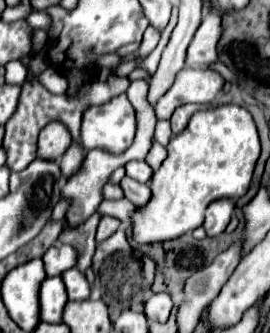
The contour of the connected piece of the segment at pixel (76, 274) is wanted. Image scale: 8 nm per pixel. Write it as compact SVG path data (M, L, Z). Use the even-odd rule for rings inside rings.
M78 267L68 269L68 271L62 275L62 281L64 281L64 285L66 285L66 291L68 291L68 299L70 299L70 301L88 299L90 293L92 293L90 283L86 281L86 275L84 275Z

